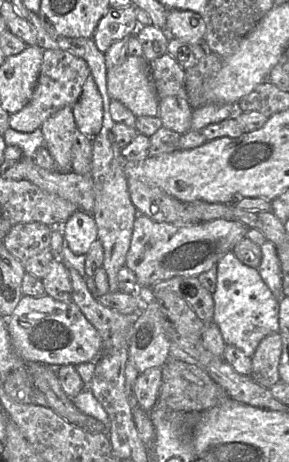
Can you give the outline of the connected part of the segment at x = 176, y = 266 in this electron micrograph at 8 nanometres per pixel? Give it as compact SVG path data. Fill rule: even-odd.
M138 214L125 265L135 274L140 287L152 288L156 283L175 276L197 277L232 251L235 244L246 237L247 230L247 226L235 220L216 219L177 226Z

